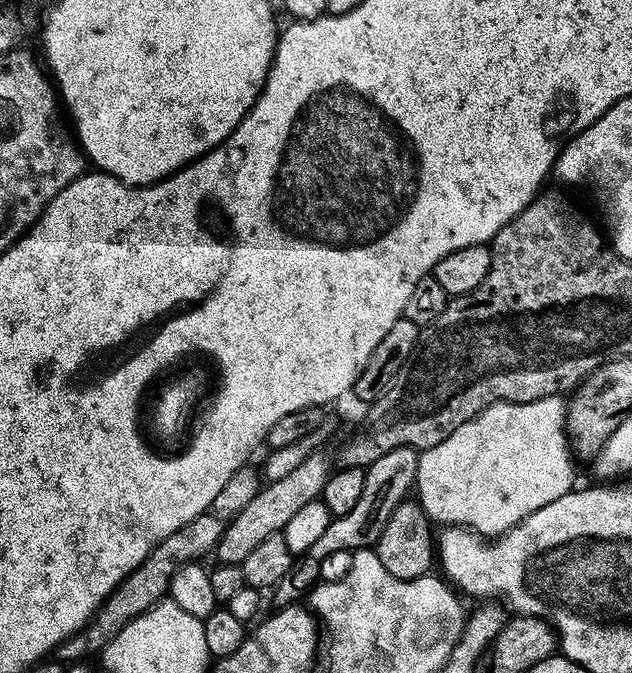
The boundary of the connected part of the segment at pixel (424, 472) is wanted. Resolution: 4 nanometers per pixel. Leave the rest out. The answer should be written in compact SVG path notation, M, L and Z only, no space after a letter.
M547 396L525 404L492 404L470 422L458 426L450 438L420 452L415 491L429 521L440 526L463 526L485 538L508 532L542 506L573 491L572 460L566 431L566 404L560 396Z

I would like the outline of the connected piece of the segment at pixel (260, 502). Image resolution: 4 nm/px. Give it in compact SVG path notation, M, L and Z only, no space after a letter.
M323 451L314 452L298 470L278 478L278 482L267 482L242 511L224 525L220 541L216 543L214 558L216 564L239 564L258 547L270 534L283 532L286 522L306 506L306 502L321 499L324 487L330 475L328 460Z

